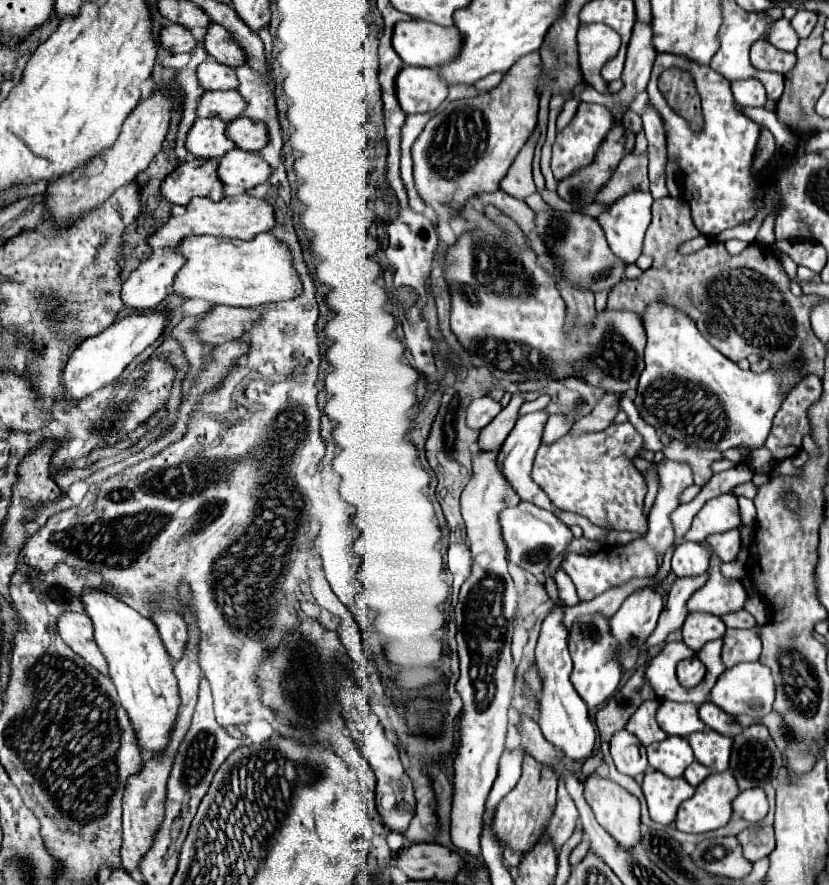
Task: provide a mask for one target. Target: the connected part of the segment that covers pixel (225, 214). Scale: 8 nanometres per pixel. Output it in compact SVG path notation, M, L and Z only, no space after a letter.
M247 192L233 196L233 198L223 198L219 202L213 202L209 198L193 198L187 204L185 214L171 216L169 222L149 238L149 244L153 250L159 250L165 246L177 246L187 236L201 236L201 234L211 234L211 236L219 236L219 238L253 240L257 234L269 232L271 228L275 228L273 206L261 198L249 196Z

